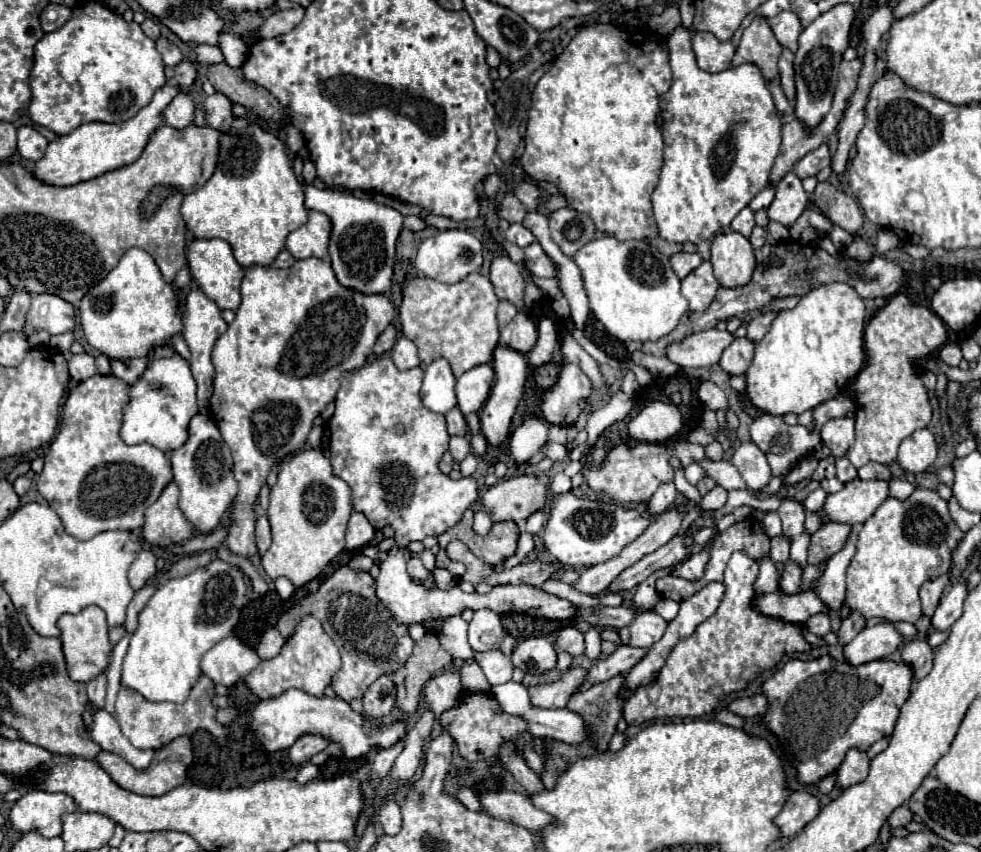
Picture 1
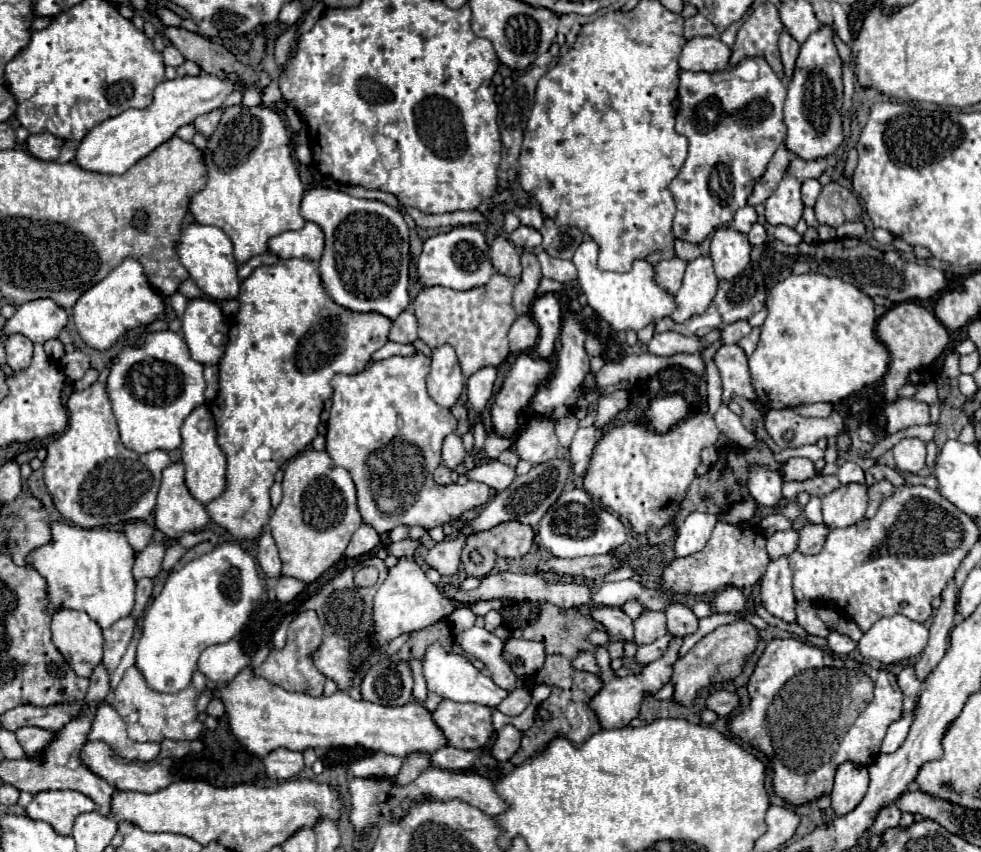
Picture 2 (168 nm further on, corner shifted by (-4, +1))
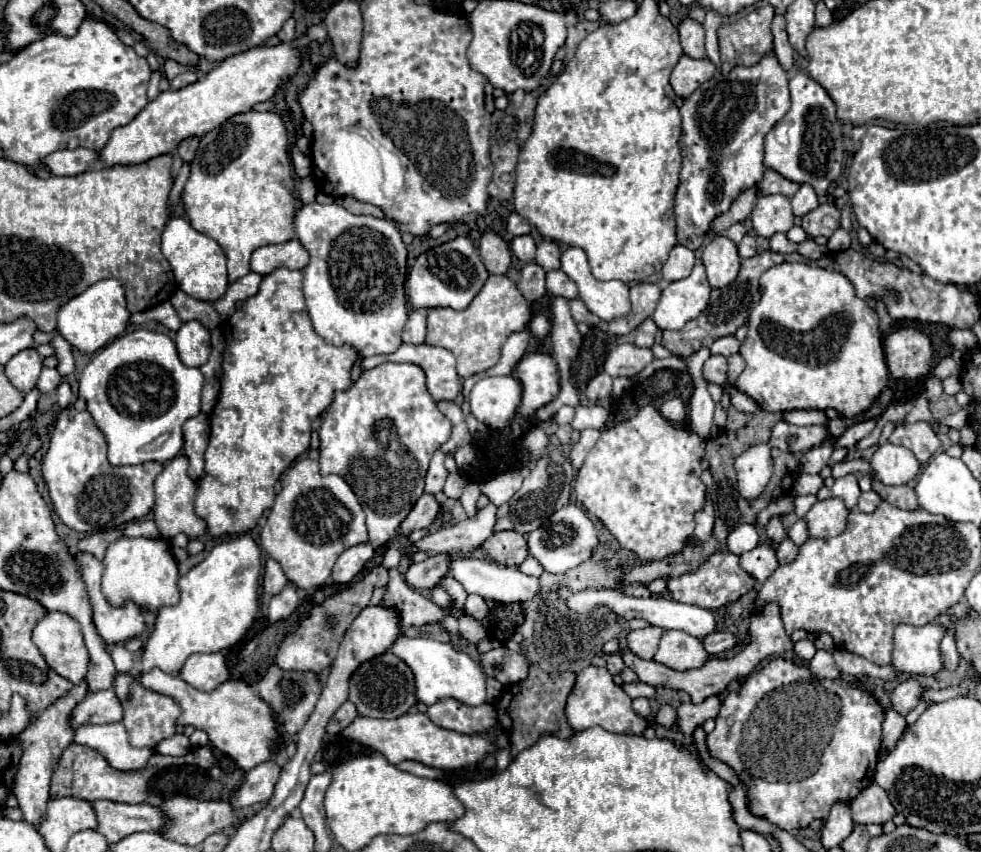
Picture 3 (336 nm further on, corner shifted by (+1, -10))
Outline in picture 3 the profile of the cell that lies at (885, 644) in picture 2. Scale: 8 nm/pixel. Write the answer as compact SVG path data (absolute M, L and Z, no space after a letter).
M933 623L917 629L909 625L897 625L893 633L891 667L897 673L937 675L943 667L939 655L939 641L943 633L945 627Z

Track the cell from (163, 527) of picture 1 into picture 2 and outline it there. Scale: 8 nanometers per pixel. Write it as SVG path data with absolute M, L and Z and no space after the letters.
M172 462L164 468L154 516L156 528L168 538L178 538L186 532L198 532L208 524L210 518L206 508L188 492L182 462Z

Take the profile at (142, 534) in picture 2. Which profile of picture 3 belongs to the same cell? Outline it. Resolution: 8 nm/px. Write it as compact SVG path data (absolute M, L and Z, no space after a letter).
M113 529L113 531L109 531L109 533L99 531L99 533L93 533L91 537L87 535L83 541L79 541L77 549L79 549L79 551L87 551L87 553L95 555L97 559L103 559L107 547L109 547L111 543L115 543L117 539L121 539L121 537L123 537L123 531L121 531L121 529Z

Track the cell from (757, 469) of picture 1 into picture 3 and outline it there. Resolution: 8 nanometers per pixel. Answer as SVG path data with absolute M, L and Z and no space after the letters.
M773 515L773 517L769 519L769 523L767 523L767 527L765 527L765 533L767 533L773 541L783 541L783 539L787 537L787 531L785 531L785 527L781 525L779 515Z

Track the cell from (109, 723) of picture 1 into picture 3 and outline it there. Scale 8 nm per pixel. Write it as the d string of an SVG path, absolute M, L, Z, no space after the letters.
M123 723L83 725L75 731L75 743L99 751L111 767L119 771L143 769L153 755L153 749L135 749L127 743L127 731Z

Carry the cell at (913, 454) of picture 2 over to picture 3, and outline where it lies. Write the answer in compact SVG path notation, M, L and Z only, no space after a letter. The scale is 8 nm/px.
M885 443L875 451L871 465L875 469L875 477L885 485L905 485L913 481L921 469L919 461L907 447L891 443Z

